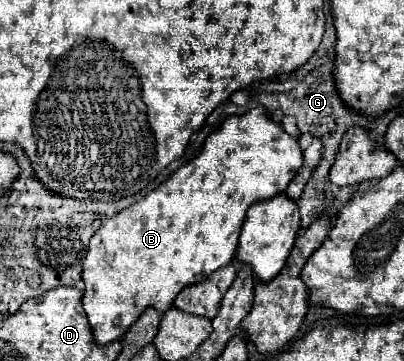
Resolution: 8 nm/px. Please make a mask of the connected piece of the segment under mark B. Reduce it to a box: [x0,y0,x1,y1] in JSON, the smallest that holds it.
[81,105,303,345]

